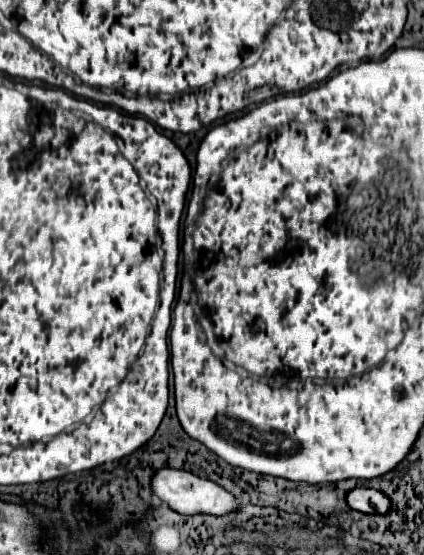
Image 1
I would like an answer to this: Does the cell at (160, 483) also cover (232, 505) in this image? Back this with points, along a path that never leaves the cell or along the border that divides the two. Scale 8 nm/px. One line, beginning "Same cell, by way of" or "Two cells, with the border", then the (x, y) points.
Same cell, by way of (166, 491), (210, 508)

